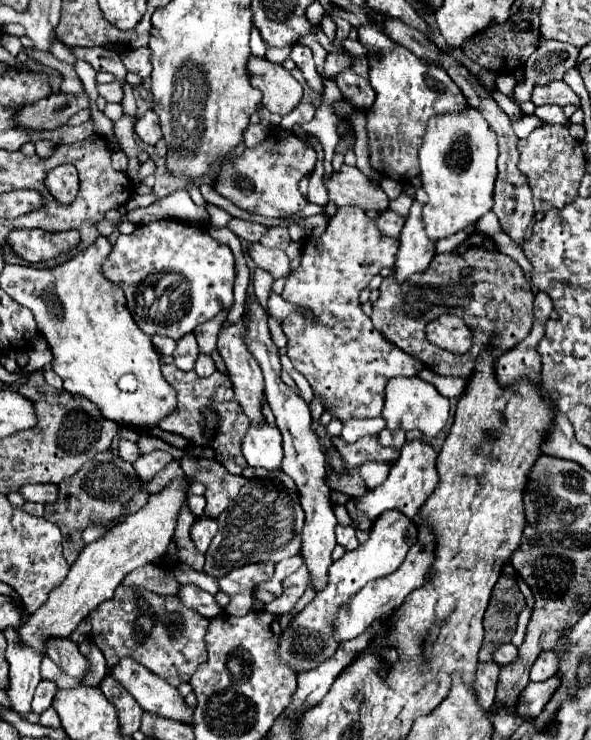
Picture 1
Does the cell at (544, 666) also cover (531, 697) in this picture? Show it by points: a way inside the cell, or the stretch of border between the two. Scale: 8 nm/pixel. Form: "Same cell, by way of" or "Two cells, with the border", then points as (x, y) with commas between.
Two cells, with the border (530, 682), (544, 681), (549, 677), (553, 677), (553, 675), (556, 675), (558, 672)

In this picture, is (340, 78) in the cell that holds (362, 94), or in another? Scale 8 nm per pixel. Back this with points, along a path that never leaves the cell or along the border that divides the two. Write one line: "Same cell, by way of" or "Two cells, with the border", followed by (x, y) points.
Same cell, by way of (347, 92)

